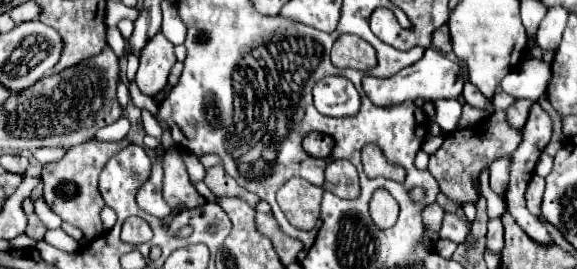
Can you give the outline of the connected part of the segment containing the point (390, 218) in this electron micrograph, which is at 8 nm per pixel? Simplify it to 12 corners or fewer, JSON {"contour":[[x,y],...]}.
{"contour":[[376,190],[369,212],[384,230],[395,224],[399,206],[388,191]]}

